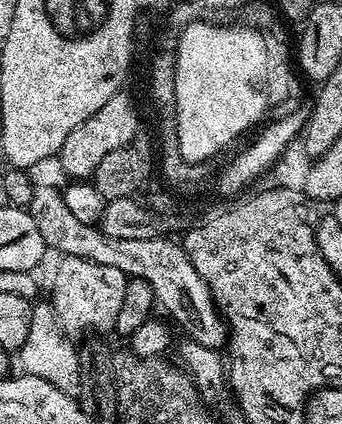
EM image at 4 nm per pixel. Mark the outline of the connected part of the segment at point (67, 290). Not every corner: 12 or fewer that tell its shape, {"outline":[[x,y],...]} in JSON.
{"outline":[[65,256],[50,302],[70,338],[111,333],[129,277]]}

